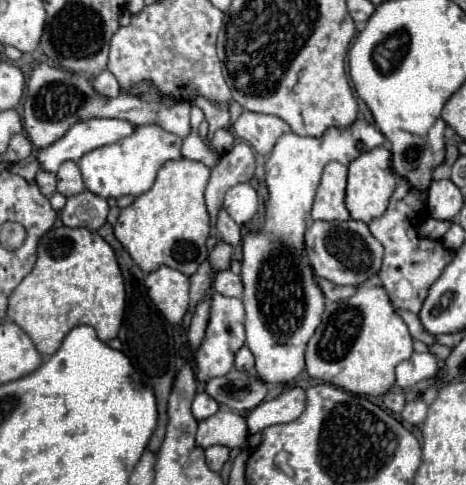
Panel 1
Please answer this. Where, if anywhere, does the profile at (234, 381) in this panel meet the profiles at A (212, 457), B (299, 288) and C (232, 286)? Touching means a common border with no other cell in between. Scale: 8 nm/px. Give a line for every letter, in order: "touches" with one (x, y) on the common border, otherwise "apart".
A: apart
B: touches (260, 378)
C: apart

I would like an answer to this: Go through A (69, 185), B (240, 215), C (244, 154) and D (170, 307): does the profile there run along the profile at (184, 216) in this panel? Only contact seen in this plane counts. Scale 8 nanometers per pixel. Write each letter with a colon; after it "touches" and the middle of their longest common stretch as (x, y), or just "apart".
A: apart
B: apart
C: touches (205, 201)
D: touches (171, 268)

